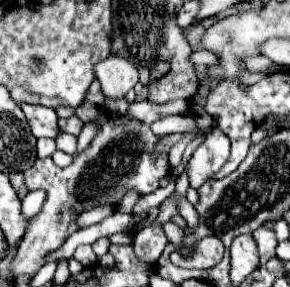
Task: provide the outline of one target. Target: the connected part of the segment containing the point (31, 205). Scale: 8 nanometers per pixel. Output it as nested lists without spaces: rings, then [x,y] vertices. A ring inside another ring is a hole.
[[[43,190],[32,191],[25,196],[25,198],[22,200],[22,214],[26,219],[31,219],[37,213],[39,213],[45,197],[46,193]]]

